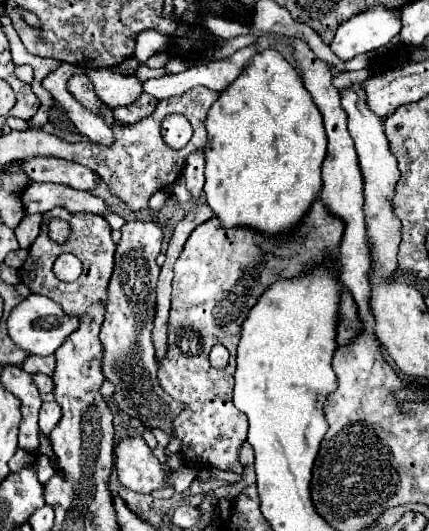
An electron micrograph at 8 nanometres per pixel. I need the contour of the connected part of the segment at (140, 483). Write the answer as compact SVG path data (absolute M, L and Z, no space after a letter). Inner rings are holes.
M126 436L126 438L122 438L116 444L114 456L116 456L114 466L116 466L116 472L118 472L118 480L126 488L130 488L134 492L140 492L140 494L150 494L150 492L154 492L154 490L158 490L158 488L162 488L166 484L172 484L176 492L184 492L184 490L188 490L188 486L196 478L196 472L190 470L190 468L186 468L186 466L182 466L172 476L166 476L164 470L162 470L162 466L160 466L160 462L158 462L158 458L152 454L152 450L148 448L148 444L144 442L142 436Z

